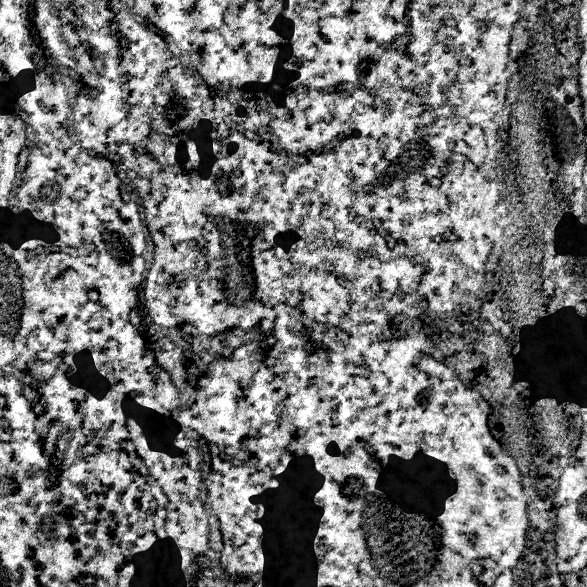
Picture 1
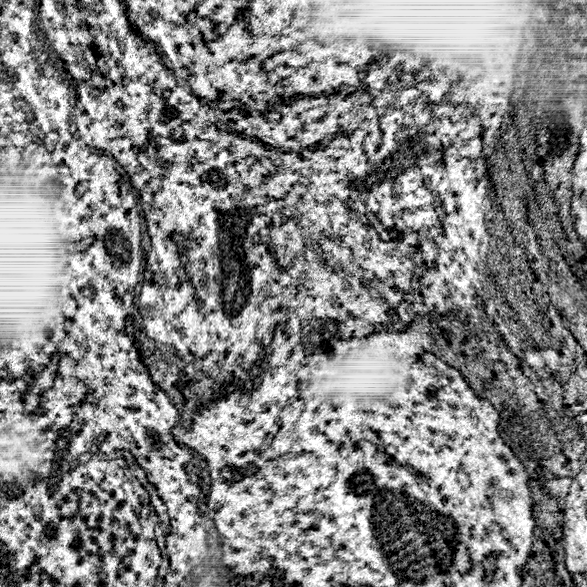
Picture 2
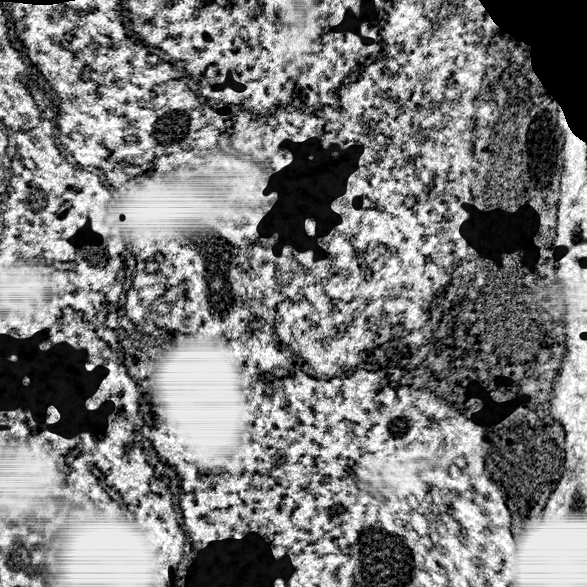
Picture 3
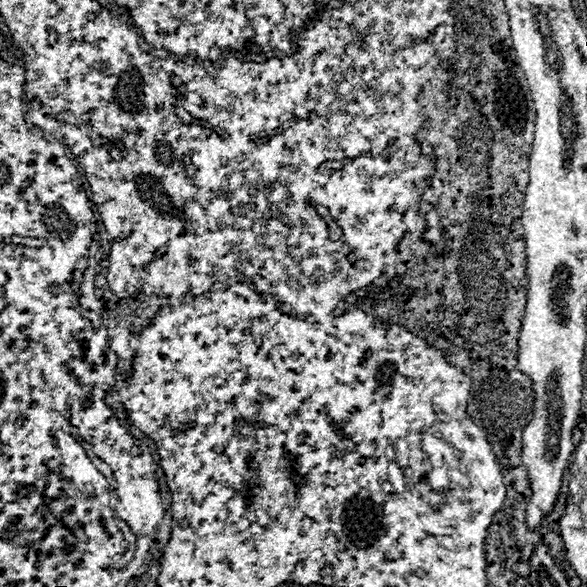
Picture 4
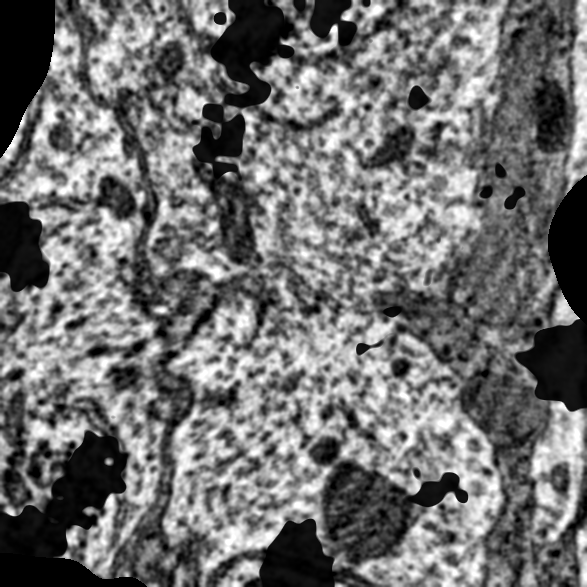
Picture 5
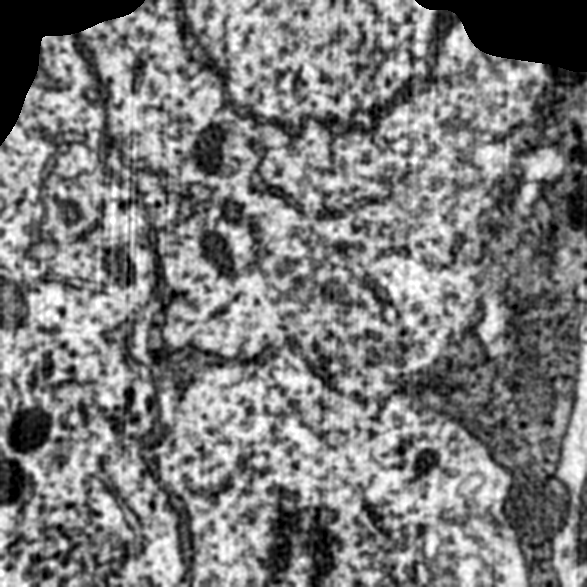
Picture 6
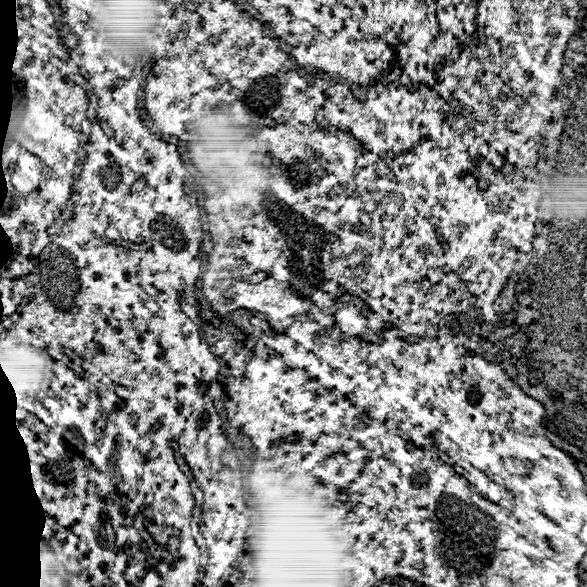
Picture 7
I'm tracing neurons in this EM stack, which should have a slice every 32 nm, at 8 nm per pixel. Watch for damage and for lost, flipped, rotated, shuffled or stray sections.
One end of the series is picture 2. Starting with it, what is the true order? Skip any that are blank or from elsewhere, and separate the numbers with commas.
2, 1, 5, 7, 3, 4, 6

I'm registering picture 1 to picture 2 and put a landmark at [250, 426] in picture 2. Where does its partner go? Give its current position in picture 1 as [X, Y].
[251, 410]

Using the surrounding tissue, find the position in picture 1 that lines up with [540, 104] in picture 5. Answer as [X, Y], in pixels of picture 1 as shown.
[550, 122]

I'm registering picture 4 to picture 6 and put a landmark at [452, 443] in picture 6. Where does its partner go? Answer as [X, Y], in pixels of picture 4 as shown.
[410, 351]

